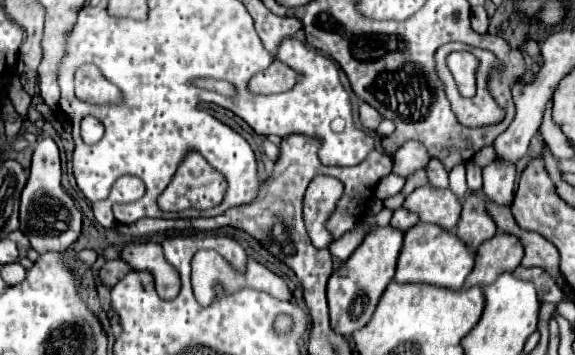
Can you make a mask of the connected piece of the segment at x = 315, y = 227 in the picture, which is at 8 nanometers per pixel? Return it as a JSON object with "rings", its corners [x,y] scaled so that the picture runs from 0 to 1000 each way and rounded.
{"rings":[[[546,501],[532,535],[529,625],[541,682],[550,699],[570,699],[581,682],[581,670],[563,642],[563,625],[570,620],[591,552],[595,552],[595,518],[591,507],[577,501]]]}

